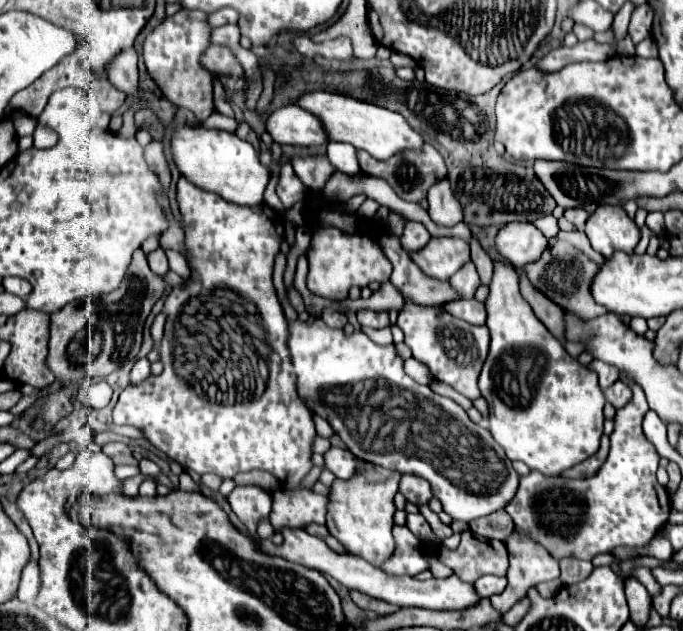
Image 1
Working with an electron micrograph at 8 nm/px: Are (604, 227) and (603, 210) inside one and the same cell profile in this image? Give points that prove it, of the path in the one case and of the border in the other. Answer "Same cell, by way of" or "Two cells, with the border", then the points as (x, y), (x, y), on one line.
Same cell, by way of (603, 225)

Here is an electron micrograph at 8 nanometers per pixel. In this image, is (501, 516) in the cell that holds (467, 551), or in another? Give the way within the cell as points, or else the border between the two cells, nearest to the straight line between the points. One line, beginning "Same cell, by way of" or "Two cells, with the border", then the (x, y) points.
Two cells, with the border (469, 530), (477, 537), (489, 539), (491, 541), (498, 540), (499, 542), (504, 542)

